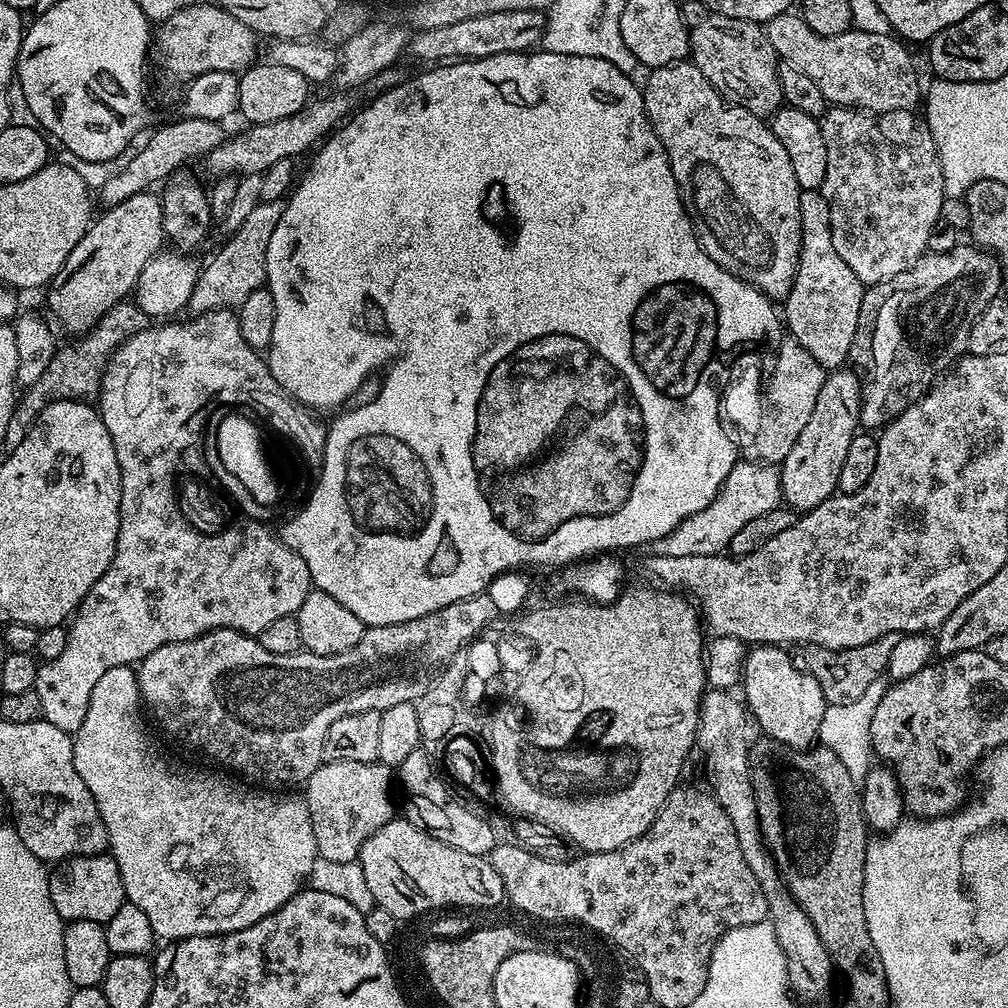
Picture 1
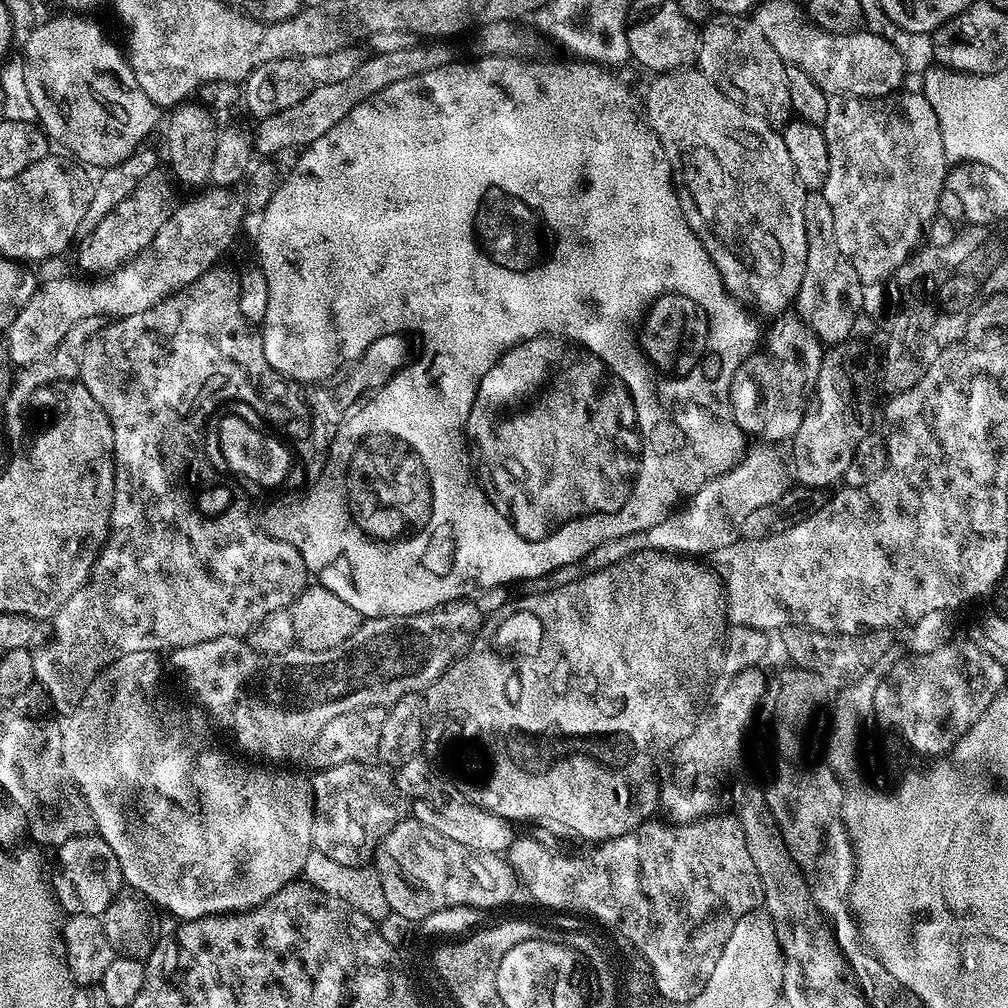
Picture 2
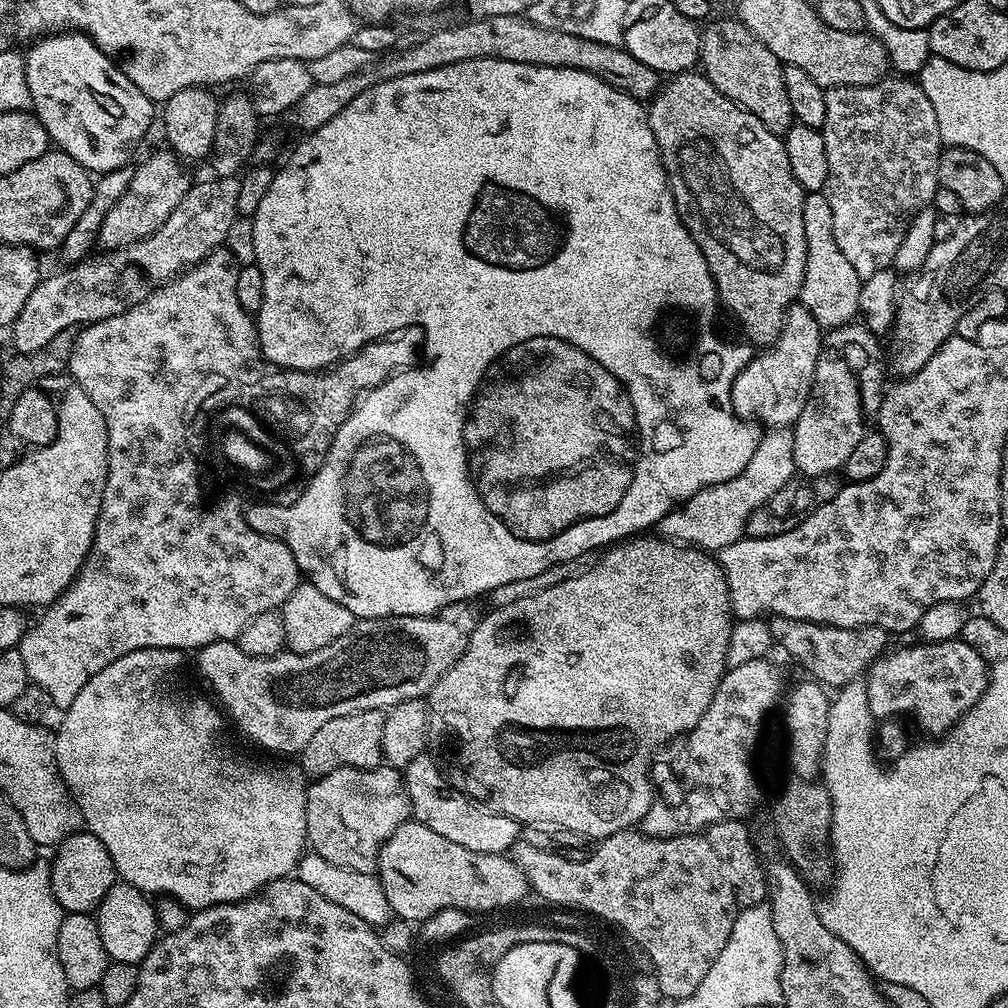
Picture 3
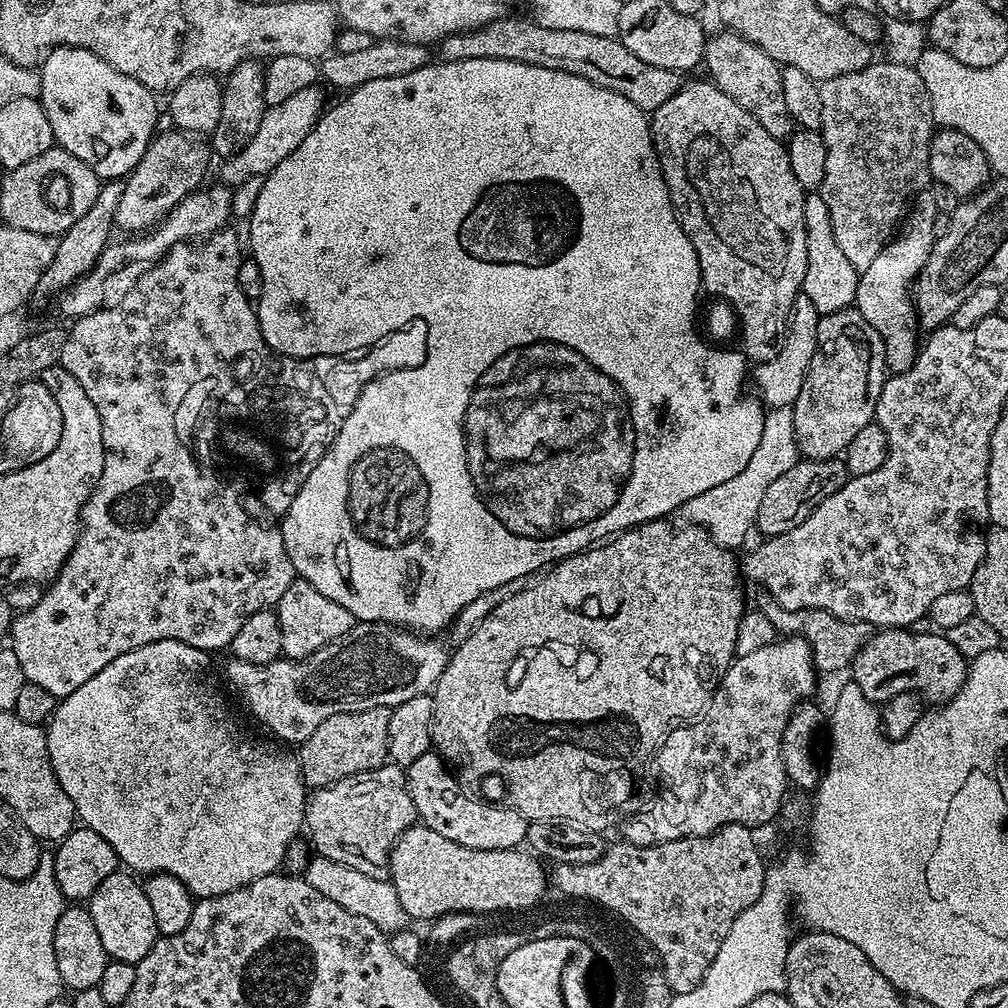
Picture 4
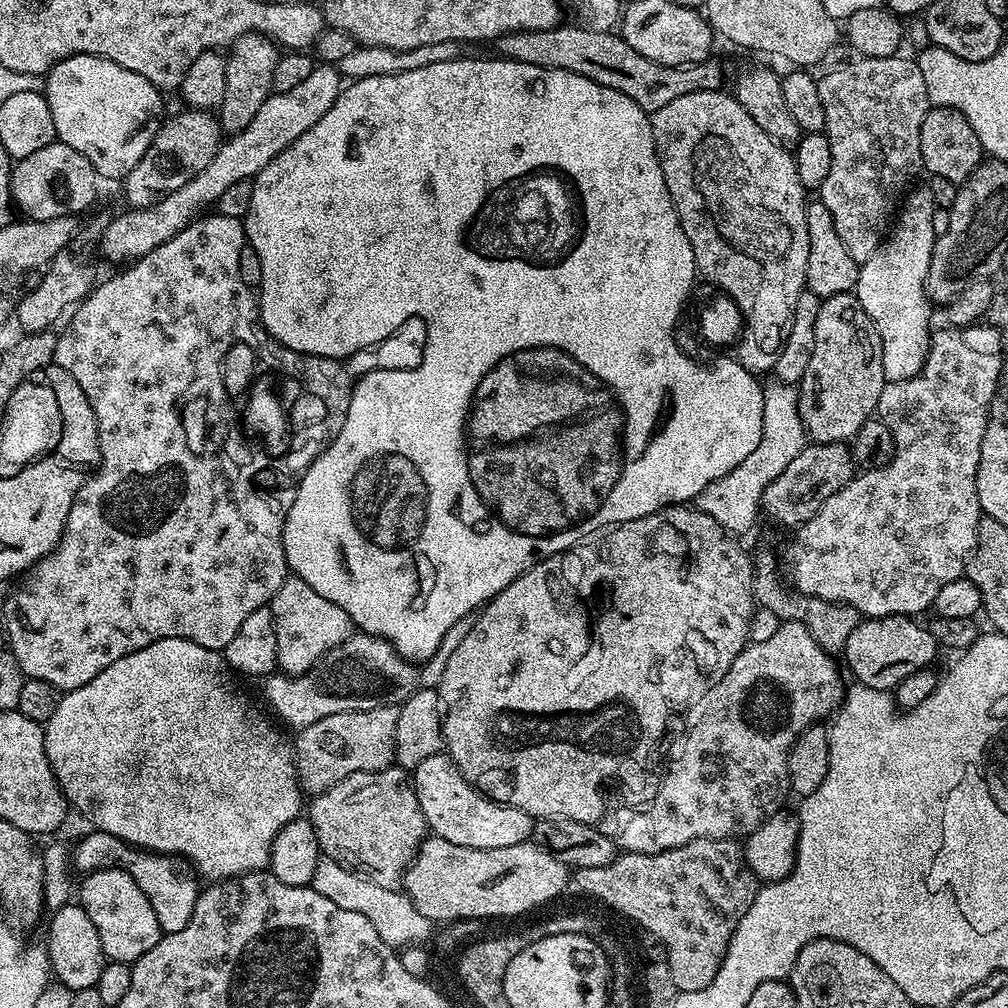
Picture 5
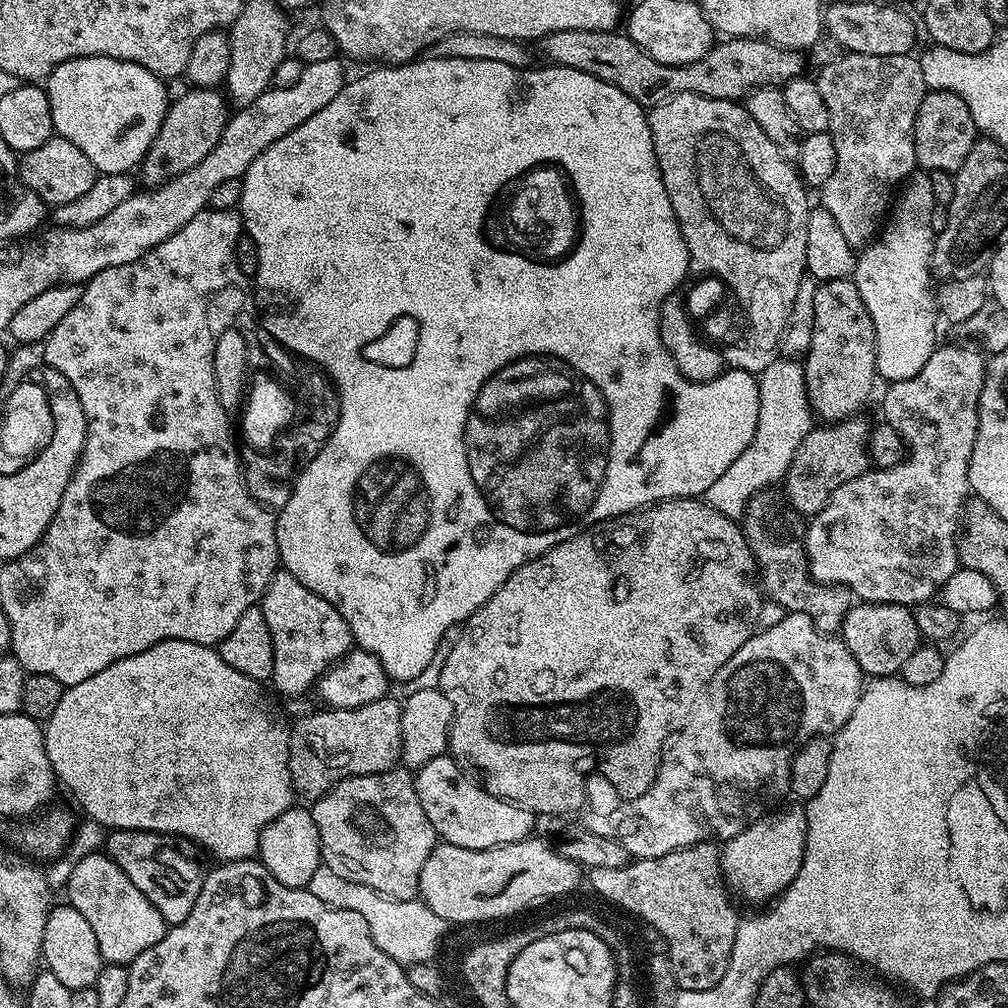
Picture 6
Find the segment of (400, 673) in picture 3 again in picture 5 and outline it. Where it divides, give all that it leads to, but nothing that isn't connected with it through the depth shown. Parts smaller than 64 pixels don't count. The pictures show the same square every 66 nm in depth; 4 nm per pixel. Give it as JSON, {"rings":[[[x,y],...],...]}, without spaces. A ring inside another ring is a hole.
{"rings":[[[356,630],[346,642],[327,652],[315,670],[301,676],[273,674],[263,684],[267,707],[273,713],[276,711],[292,730],[299,730],[330,714],[403,704],[418,687],[418,668],[413,661],[396,653],[396,647],[390,641]]]}

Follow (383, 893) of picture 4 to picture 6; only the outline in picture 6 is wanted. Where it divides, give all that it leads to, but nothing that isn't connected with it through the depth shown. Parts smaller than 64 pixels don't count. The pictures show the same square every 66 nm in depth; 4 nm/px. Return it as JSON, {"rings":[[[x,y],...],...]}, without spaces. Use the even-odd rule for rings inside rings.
{"rings":[[[321,866],[314,870],[314,878],[310,878],[307,890],[326,906],[337,910],[354,910],[354,914],[362,914],[366,918],[366,926],[370,926],[370,938],[390,958],[399,964],[427,964],[438,952],[446,936],[446,922],[430,910],[423,900],[393,900],[391,896],[382,896],[370,886],[362,886],[358,882],[350,882],[350,878],[342,878],[334,874],[334,870]]]}

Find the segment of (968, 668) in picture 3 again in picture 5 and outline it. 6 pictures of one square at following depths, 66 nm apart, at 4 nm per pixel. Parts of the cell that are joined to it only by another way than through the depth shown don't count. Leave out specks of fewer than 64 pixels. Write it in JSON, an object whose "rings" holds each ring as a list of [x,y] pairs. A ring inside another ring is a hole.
{"rings":[[[874,616],[861,619],[860,625],[846,638],[842,659],[859,683],[874,690],[892,692],[915,672],[923,672],[936,660],[938,645],[931,631],[911,616]]]}

